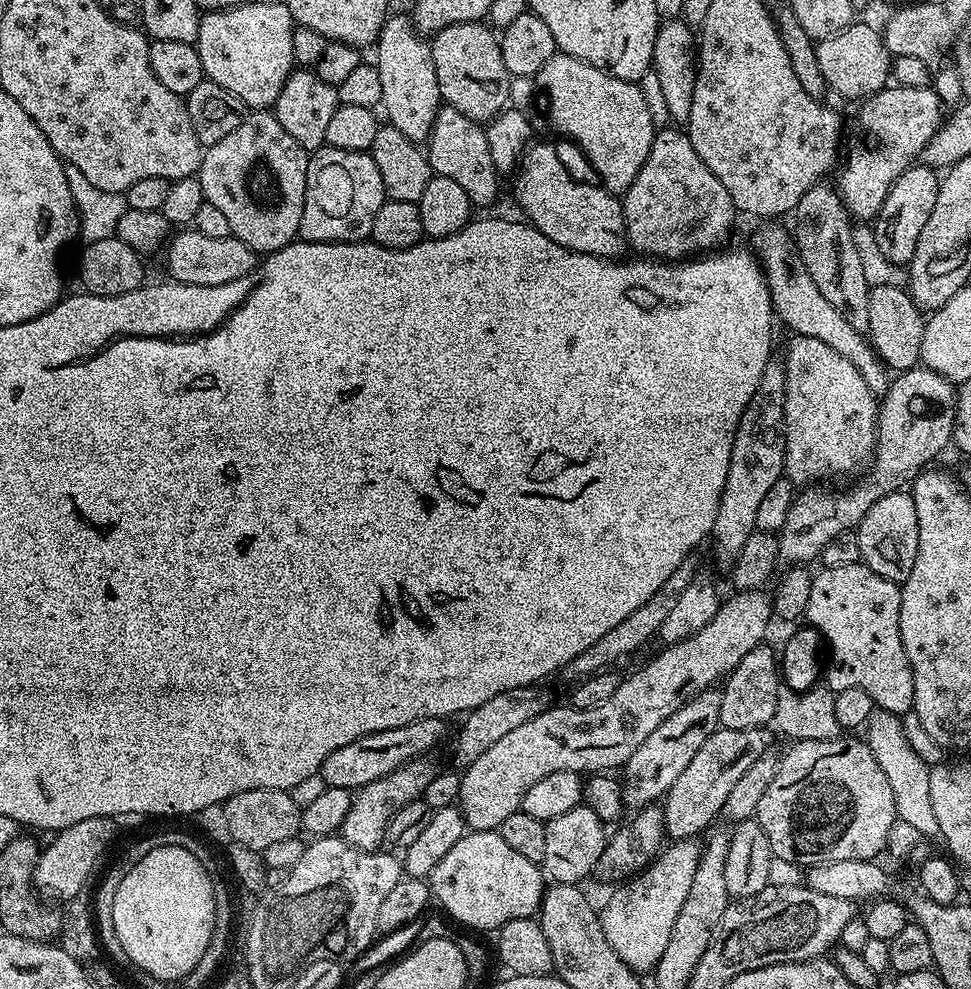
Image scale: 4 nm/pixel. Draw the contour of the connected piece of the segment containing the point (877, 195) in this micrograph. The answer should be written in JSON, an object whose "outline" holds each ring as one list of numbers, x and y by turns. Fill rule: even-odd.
{"outline":[[889,86,867,97,859,105,860,128,880,139,884,156,872,156,866,145,860,144,848,152,848,161,840,172,838,191,845,207,857,221,868,222,880,213,882,202,894,182,921,155,926,142,940,129,940,96,935,87,902,88]]}

